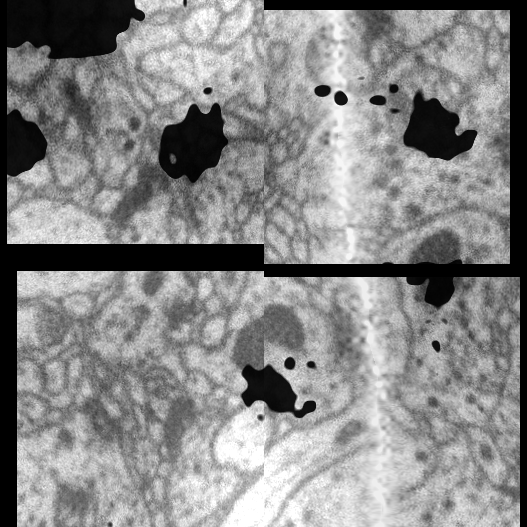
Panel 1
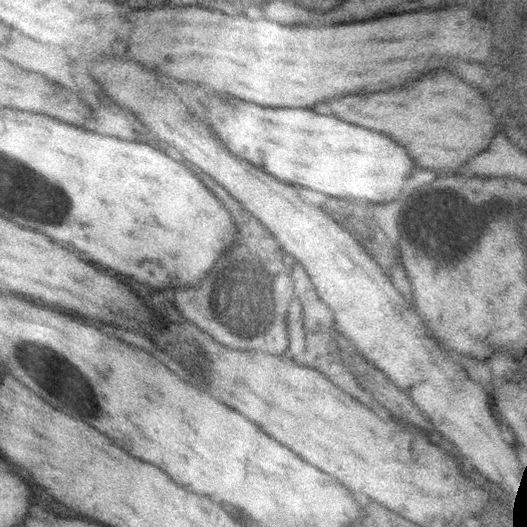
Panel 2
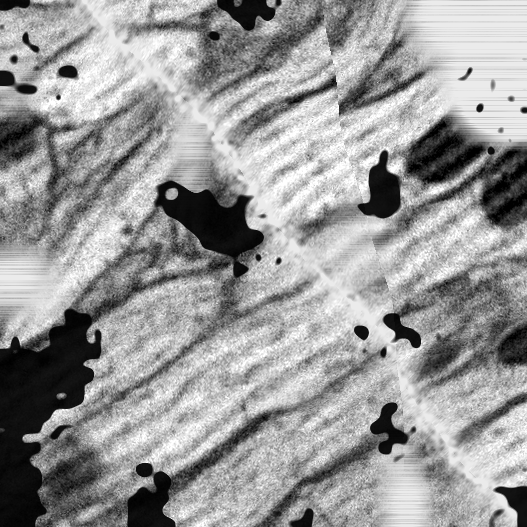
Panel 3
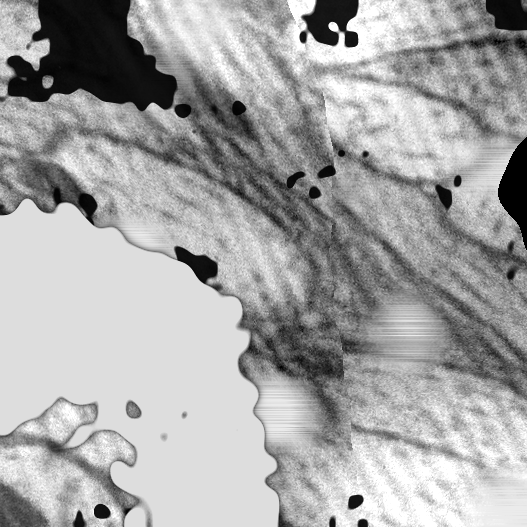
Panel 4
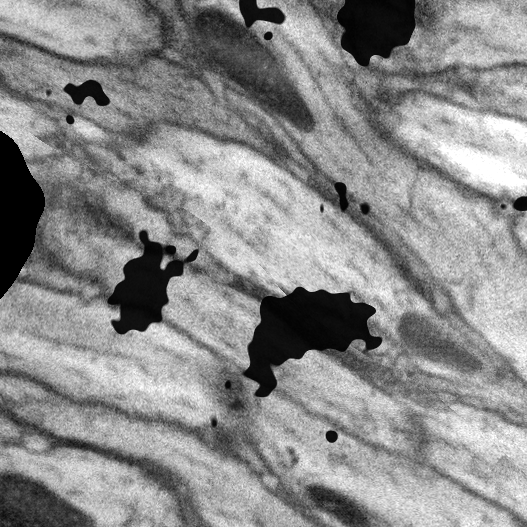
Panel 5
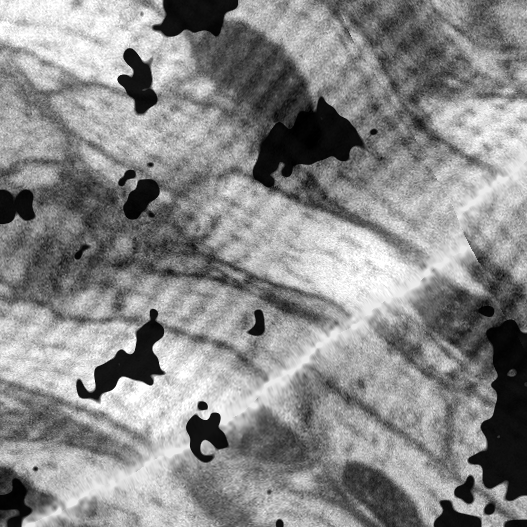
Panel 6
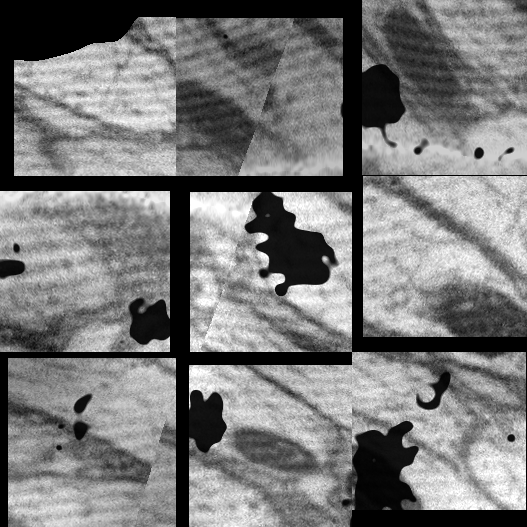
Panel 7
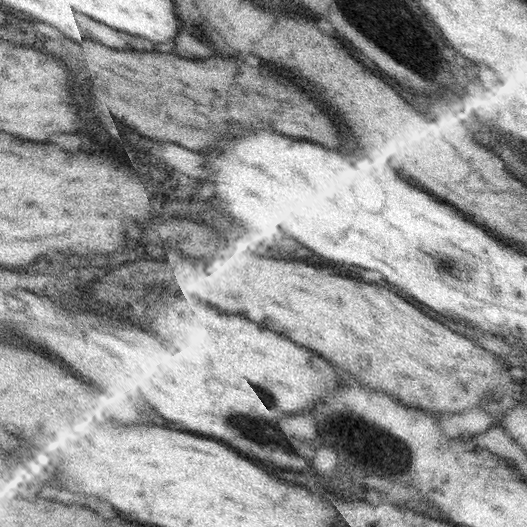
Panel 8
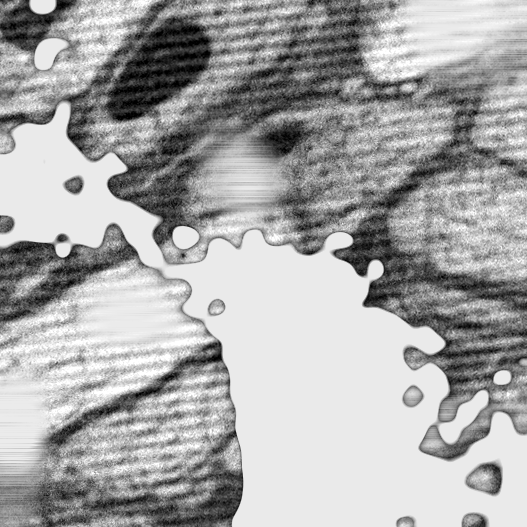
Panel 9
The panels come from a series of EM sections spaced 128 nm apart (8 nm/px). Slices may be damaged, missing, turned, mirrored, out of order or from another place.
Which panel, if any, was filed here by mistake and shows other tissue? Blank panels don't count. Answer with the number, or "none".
1

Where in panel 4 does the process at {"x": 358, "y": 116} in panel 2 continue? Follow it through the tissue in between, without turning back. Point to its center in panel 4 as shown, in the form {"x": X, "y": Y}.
{"x": 508, "y": 91}

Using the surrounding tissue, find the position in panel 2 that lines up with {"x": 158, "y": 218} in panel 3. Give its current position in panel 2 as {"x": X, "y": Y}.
{"x": 311, "y": 302}

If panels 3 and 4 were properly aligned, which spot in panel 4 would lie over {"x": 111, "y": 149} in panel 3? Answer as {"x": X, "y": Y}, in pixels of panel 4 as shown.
{"x": 367, "y": 206}

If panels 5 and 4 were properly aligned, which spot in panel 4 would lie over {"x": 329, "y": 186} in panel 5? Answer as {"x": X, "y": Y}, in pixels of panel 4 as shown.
{"x": 300, "y": 212}

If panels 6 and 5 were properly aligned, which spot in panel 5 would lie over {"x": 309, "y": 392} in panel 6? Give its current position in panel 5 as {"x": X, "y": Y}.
{"x": 284, "y": 424}

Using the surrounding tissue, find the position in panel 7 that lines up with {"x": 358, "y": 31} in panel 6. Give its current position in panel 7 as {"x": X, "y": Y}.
{"x": 338, "y": 53}

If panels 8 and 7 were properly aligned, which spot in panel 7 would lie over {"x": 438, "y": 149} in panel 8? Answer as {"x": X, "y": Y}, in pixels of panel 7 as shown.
{"x": 505, "y": 191}

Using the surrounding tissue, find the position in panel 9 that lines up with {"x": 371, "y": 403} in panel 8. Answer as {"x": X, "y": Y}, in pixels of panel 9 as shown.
{"x": 214, "y": 467}

